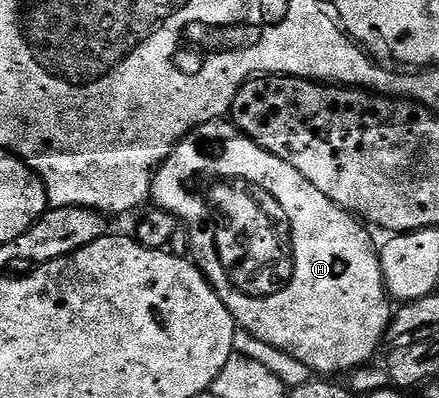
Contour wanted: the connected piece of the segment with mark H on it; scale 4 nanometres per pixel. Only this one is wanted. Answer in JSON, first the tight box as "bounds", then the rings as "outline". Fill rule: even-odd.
{"bounds":[183,120,395,375],"outline":[[[228,120],[196,125],[185,138],[189,141],[189,221],[183,226],[183,231],[189,236],[189,253],[193,264],[208,279],[219,299],[223,299],[227,311],[231,311],[238,326],[244,332],[255,335],[255,339],[263,339],[263,343],[271,343],[271,347],[299,359],[299,363],[303,363],[317,375],[345,373],[348,369],[357,369],[360,365],[367,364],[376,355],[381,340],[386,340],[389,321],[395,312],[389,292],[385,289],[378,246],[373,246],[373,241],[369,238],[370,230],[352,213],[327,199],[327,195],[323,195],[319,187],[311,187],[311,183],[307,183],[307,179],[303,179],[303,175],[299,175],[299,171],[291,167],[291,163],[283,163],[283,159],[256,145],[246,133]]]}

